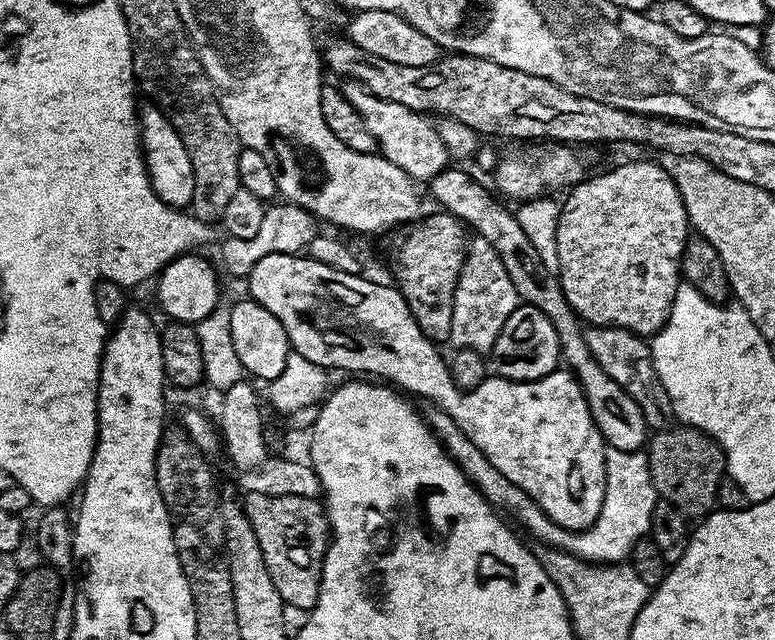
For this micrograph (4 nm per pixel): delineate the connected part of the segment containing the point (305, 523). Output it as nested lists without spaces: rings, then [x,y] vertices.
[[[252,492],[243,497],[242,503],[245,514],[250,518],[250,526],[254,526],[254,534],[258,534],[258,546],[262,546],[266,570],[270,570],[270,578],[274,578],[274,586],[278,586],[278,594],[284,599],[285,605],[289,609],[312,609],[320,597],[320,575],[330,539],[328,514],[323,503],[310,497],[272,497]]]

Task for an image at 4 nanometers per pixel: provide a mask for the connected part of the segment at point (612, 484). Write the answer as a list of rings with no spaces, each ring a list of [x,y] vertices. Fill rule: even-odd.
[[[432,406],[428,416],[426,412],[426,423],[437,440],[444,445],[445,452],[476,485],[476,489],[484,495],[485,500],[501,513],[509,517],[512,515],[526,531],[533,532],[541,540],[541,545],[558,548],[590,564],[618,564],[627,561],[632,555],[632,547],[652,531],[652,515],[658,497],[654,490],[654,482],[650,478],[648,458],[643,451],[627,452],[605,447],[603,458],[606,486],[602,510],[595,513],[592,523],[587,528],[569,530],[554,523],[540,509],[538,502],[534,502],[534,498],[530,498],[530,494],[522,490],[522,486],[514,486],[514,482],[510,482],[510,478],[506,478],[506,474],[502,474],[502,470],[498,470],[498,466],[494,466],[494,462],[490,462],[490,458],[482,454],[482,450],[478,450],[476,443],[456,425],[450,414],[446,414],[438,406]]]

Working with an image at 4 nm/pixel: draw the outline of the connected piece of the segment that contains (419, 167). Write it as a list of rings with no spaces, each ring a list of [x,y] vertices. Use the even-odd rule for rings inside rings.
[[[347,80],[341,85],[341,92],[350,102],[366,126],[374,135],[381,155],[394,162],[409,177],[417,182],[430,182],[444,171],[450,162],[450,153],[441,140],[439,129],[430,124],[425,115],[410,110],[394,102],[386,102],[368,90],[364,83]]]

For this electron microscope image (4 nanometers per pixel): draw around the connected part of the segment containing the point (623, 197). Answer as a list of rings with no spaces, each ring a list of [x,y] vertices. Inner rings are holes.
[[[632,160],[601,176],[591,176],[567,193],[568,201],[563,201],[560,209],[556,241],[558,275],[564,297],[581,321],[589,325],[625,328],[637,336],[651,337],[667,324],[672,300],[682,283],[681,261],[690,239],[683,198],[673,180],[673,173],[648,160]]]

